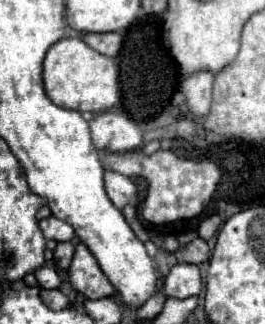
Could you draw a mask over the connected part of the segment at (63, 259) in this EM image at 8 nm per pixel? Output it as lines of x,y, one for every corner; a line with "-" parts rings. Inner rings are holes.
59,242
57,248
53,250
53,260
57,264
57,268
67,270
71,264
71,258
75,254
75,244
73,242

